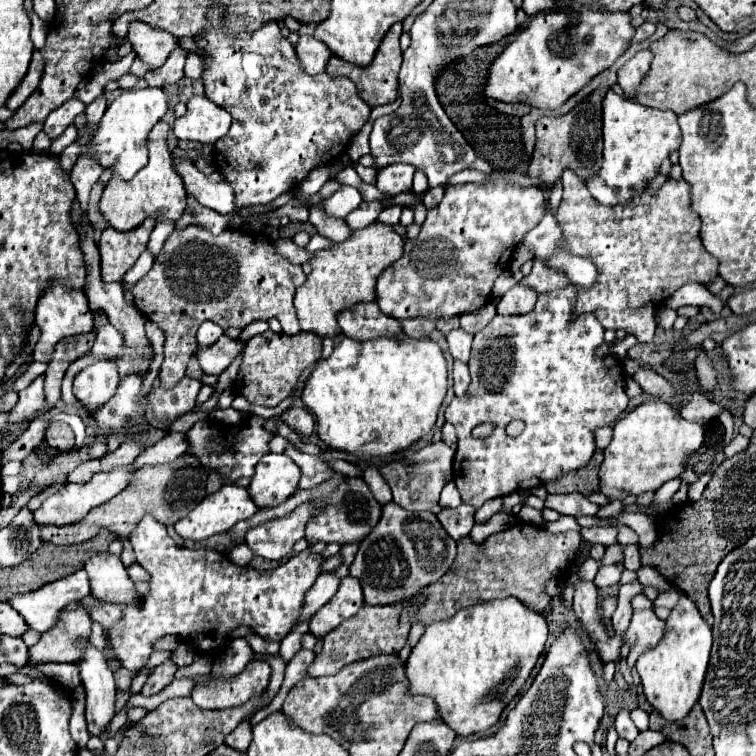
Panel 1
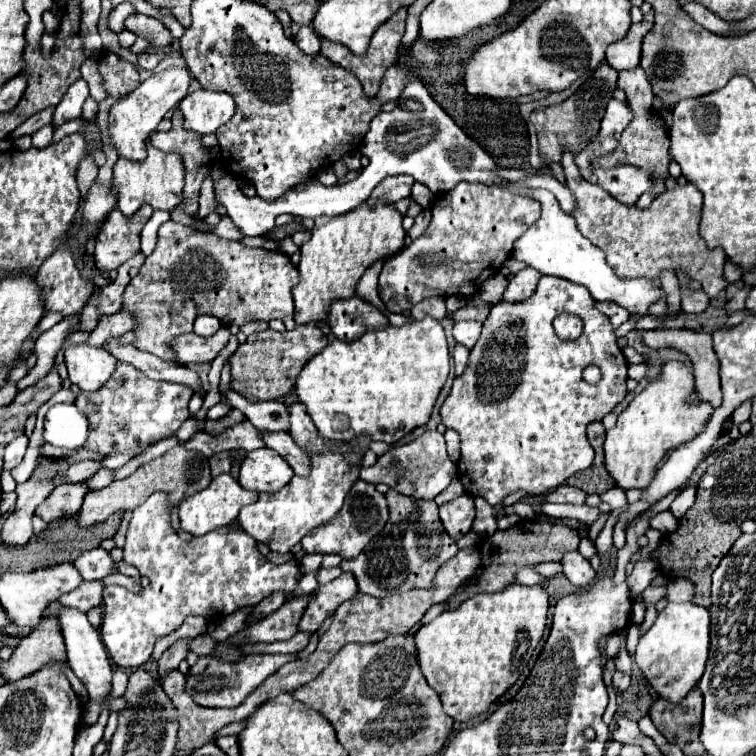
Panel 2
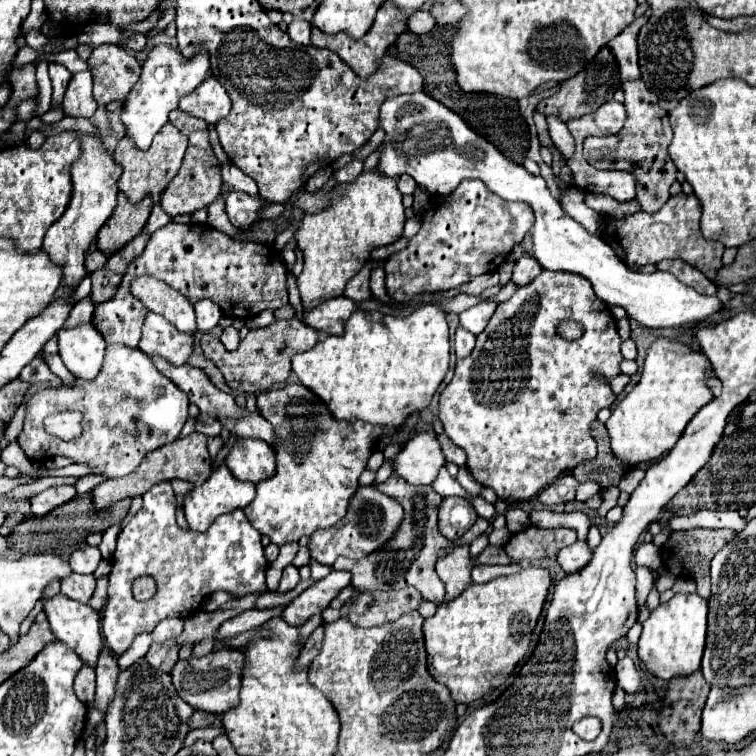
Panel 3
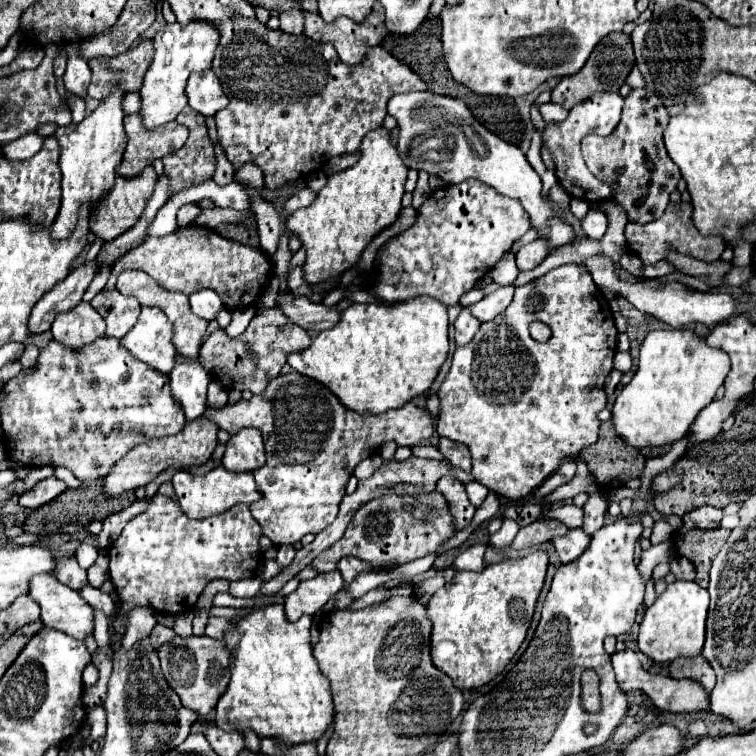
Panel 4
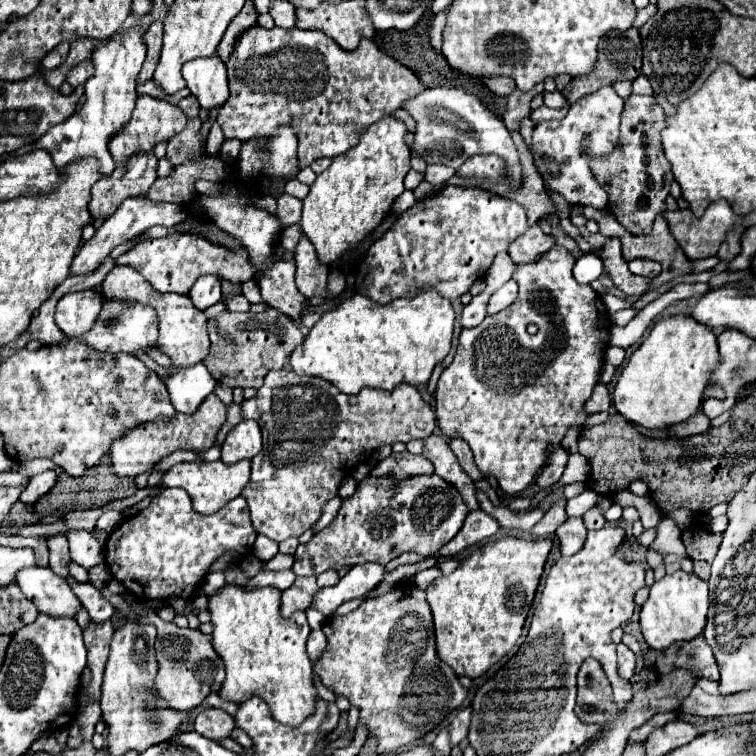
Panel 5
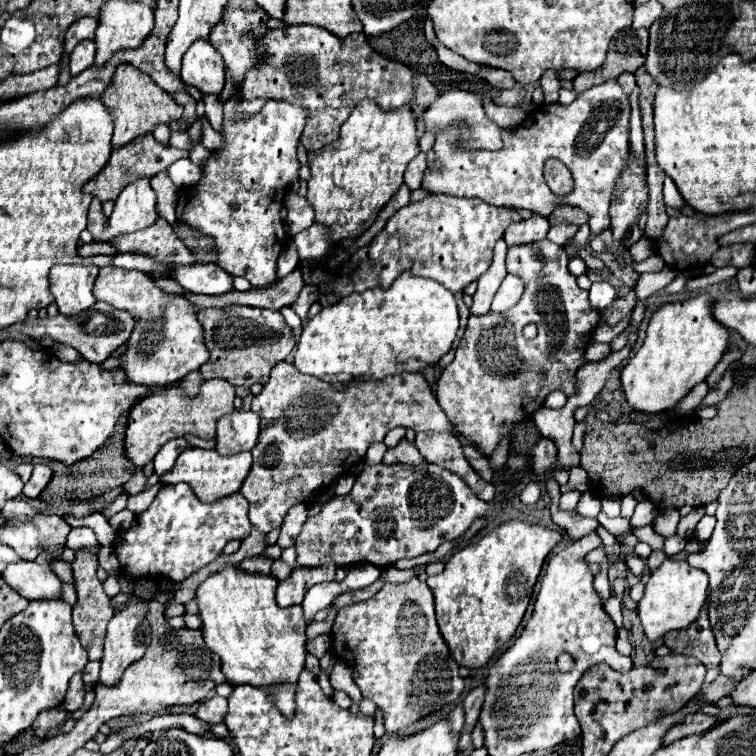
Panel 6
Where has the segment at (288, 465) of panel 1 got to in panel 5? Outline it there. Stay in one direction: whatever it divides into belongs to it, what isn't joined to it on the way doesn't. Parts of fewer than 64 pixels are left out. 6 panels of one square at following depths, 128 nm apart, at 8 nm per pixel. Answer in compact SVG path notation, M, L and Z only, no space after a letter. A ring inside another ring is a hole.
M256 420L238 422L222 444L222 462L234 464L244 458L252 458L262 448L262 434Z

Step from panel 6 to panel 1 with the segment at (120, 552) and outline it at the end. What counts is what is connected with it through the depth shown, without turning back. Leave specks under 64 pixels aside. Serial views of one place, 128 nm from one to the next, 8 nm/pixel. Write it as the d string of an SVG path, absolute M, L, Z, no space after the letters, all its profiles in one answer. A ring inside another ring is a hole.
M146 514L130 542L138 564L150 574L150 592L140 604L120 604L122 618L108 630L108 644L122 668L138 672L154 652L154 644L166 634L194 642L202 652L214 654L228 644L228 632L236 626L250 626L266 640L280 642L300 614L304 592L316 582L324 558L308 550L292 556L274 570L238 566L214 548L184 548L174 544L166 526Z

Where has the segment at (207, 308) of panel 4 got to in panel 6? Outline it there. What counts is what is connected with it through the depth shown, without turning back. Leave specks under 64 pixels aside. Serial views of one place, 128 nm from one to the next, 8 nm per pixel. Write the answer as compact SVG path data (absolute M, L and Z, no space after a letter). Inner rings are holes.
M168 264L166 274L174 278L184 290L194 294L226 294L234 290L234 276L218 264Z

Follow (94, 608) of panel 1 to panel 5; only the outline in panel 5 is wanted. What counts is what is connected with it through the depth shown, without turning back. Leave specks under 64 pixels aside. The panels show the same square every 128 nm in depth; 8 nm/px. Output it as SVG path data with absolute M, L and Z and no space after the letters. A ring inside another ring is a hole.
M64 532L48 536L46 538L48 550L50 550L50 570L62 578L68 576L68 562L70 562L70 552L68 552L68 538Z

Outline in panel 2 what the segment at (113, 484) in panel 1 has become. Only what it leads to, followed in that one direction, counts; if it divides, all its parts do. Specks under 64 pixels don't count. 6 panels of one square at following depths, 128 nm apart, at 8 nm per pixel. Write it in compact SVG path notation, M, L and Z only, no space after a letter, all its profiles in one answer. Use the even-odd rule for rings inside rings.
M62 484L52 490L52 494L36 508L36 516L40 516L44 522L58 520L68 514L78 514L84 494L90 492L84 484Z

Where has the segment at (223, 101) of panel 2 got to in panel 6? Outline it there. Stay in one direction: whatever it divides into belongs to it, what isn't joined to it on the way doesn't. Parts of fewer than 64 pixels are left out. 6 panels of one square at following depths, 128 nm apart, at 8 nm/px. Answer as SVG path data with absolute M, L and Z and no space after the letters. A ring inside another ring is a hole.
M196 40L182 60L180 76L188 86L196 86L204 94L220 94L224 88L224 68L220 54L206 40Z

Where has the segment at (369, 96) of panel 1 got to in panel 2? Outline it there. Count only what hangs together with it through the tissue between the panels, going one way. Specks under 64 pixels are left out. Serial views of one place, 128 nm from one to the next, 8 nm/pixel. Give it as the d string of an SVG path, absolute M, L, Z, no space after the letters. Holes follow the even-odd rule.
M406 6L398 8L384 24L380 24L380 28L374 32L374 36L372 36L372 40L370 40L368 50L366 50L362 56L356 56L354 52L350 52L350 48L340 46L340 44L336 44L336 42L330 42L330 40L326 40L326 38L322 38L322 36L320 36L320 44L322 44L322 46L320 46L320 54L326 56L328 60L332 60L334 64L340 64L342 68L348 68L350 72L354 72L356 78L362 82L366 96L374 96L374 94L378 92L378 86L380 86L380 80L382 80L386 68L396 62L398 46L400 46L400 40L402 40L402 36L404 36L404 24L406 24Z

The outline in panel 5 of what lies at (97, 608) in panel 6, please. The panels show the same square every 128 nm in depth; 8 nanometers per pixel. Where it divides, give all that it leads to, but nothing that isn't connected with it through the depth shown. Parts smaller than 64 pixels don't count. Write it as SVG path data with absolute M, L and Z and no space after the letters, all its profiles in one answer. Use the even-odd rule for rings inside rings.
M90 620L88 626L84 628L84 644L88 650L88 668L92 670L92 684L84 688L88 702L100 700L100 684L102 684L102 674L104 674L104 664L108 660L108 648L110 648L110 638L112 638L112 622L94 622Z

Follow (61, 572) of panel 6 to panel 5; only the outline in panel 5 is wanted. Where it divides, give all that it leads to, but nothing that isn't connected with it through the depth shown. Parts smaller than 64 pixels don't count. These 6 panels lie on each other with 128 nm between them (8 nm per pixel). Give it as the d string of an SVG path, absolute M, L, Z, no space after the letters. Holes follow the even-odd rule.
M68 576L66 580L68 580L70 588L74 590L74 594L78 596L78 600L82 602L82 606L88 610L92 620L102 622L102 620L112 618L116 608L90 582L76 582L72 576Z

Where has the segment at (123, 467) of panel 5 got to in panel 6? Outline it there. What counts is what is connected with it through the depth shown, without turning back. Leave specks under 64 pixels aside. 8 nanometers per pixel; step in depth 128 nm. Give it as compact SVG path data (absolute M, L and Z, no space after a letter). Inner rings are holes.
M204 380L196 396L186 396L180 386L166 388L164 392L144 398L130 412L128 428L126 428L126 456L134 460L136 466L144 466L154 460L156 452L172 438L182 438L184 434L194 434L198 438L210 440L216 434L216 420L234 410L236 390L228 380Z

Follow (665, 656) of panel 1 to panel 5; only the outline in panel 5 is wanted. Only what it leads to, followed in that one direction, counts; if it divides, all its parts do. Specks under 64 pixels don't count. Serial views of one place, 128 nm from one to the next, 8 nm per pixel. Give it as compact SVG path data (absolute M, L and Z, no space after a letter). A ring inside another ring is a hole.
M676 570L674 574L666 574L650 586L650 596L640 610L640 628L644 640L650 648L664 650L678 640L692 640L702 634L706 626L708 612L708 582L688 574L684 570Z

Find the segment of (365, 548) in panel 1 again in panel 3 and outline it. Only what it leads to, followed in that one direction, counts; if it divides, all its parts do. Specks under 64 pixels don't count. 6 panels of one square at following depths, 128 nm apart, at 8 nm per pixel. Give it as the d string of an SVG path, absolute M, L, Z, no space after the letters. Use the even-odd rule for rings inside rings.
M390 476L382 484L374 484L376 490L382 494L398 500L404 508L404 524L400 526L400 532L384 544L380 552L374 552L372 556L366 556L362 560L362 570L348 570L352 574L352 586L358 592L374 592L374 590L384 590L384 588L404 588L404 586L414 586L416 590L422 592L426 600L432 600L434 604L440 604L446 596L444 582L436 576L434 564L436 564L436 554L440 548L446 548L450 540L446 540L438 532L438 506L442 496L434 492L432 486L412 486L400 476Z

